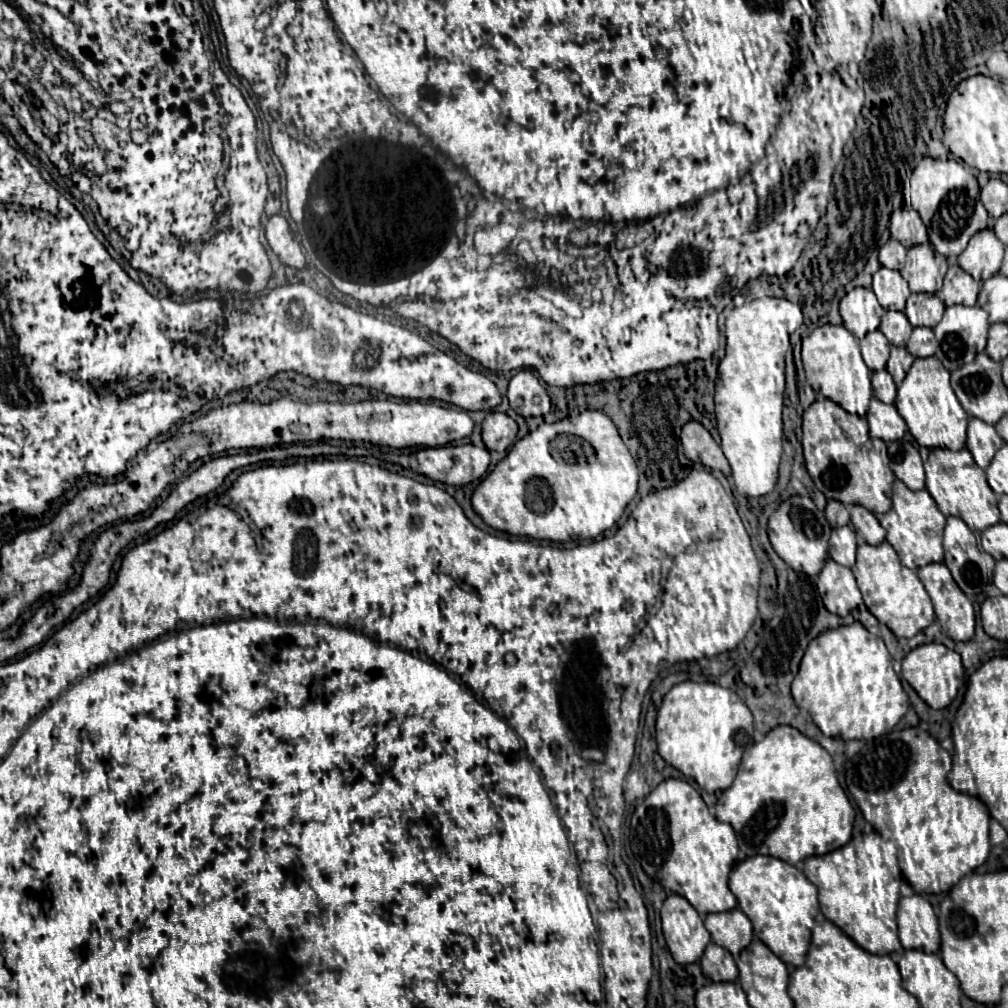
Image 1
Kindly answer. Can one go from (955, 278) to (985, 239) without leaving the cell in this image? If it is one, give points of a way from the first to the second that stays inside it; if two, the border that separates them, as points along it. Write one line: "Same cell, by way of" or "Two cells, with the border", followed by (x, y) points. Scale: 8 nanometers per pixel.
Two cells, with the border (955, 260), (958, 263), (958, 266), (962, 268), (962, 270), (968, 272), (968, 274), (972, 276), (974, 280), (976, 280), (976, 282), (981, 283)

